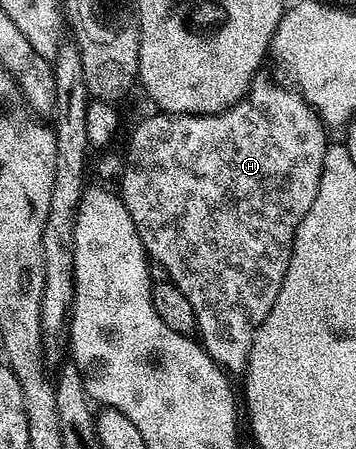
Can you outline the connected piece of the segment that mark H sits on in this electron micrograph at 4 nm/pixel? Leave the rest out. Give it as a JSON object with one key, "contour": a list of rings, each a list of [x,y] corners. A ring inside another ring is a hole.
{"contour":[[[255,78],[254,82],[250,84],[249,91],[246,92],[246,97],[241,99],[237,105],[215,115],[153,113],[154,115],[148,116],[147,119],[140,120],[130,135],[130,145],[126,149],[126,164],[122,167],[120,198],[136,225],[136,233],[140,237],[142,248],[155,264],[158,262],[166,270],[165,278],[174,283],[176,289],[184,289],[184,297],[188,297],[188,301],[192,301],[192,307],[196,307],[194,317],[200,317],[200,325],[196,328],[196,333],[204,333],[204,338],[200,340],[203,349],[207,353],[214,353],[216,357],[220,357],[220,361],[224,361],[222,370],[231,376],[241,376],[245,372],[246,362],[250,356],[250,350],[246,348],[246,345],[250,345],[246,343],[248,333],[257,331],[268,317],[268,313],[280,293],[280,285],[284,285],[284,277],[288,273],[288,265],[290,264],[290,254],[294,248],[294,235],[298,232],[300,221],[304,221],[308,209],[312,209],[312,201],[316,201],[316,193],[320,189],[324,153],[328,146],[327,130],[318,114],[307,105],[297,90],[291,89],[289,86],[287,86],[288,88],[277,87],[276,84],[269,83],[268,80],[262,78]],[[224,261],[238,261],[238,265],[234,265],[234,267],[242,267],[242,275],[238,275],[238,277],[242,277],[240,281],[244,281],[244,283],[242,285],[238,283],[240,289],[230,289],[232,283],[228,283],[228,279],[226,279],[226,285],[222,285],[222,277],[224,277],[222,263]]]}

